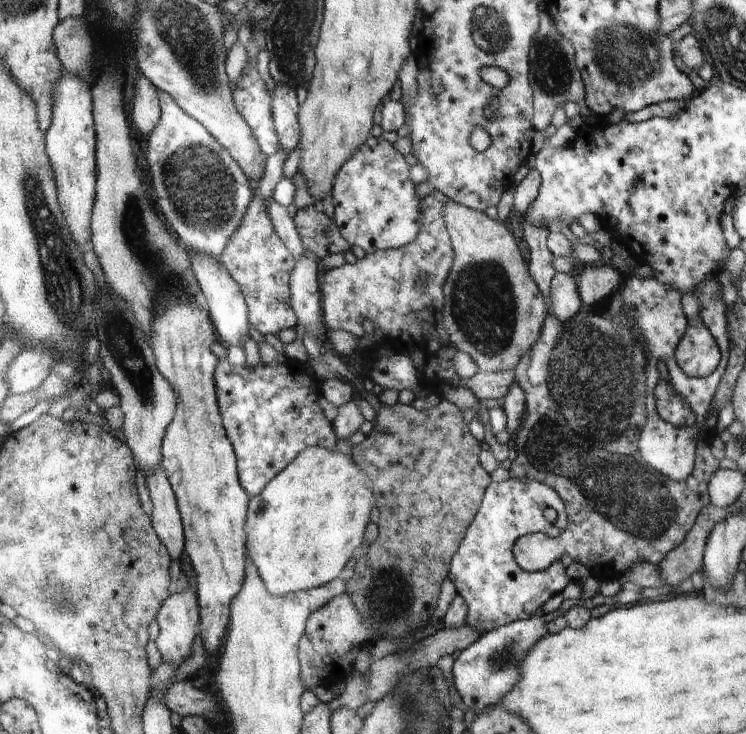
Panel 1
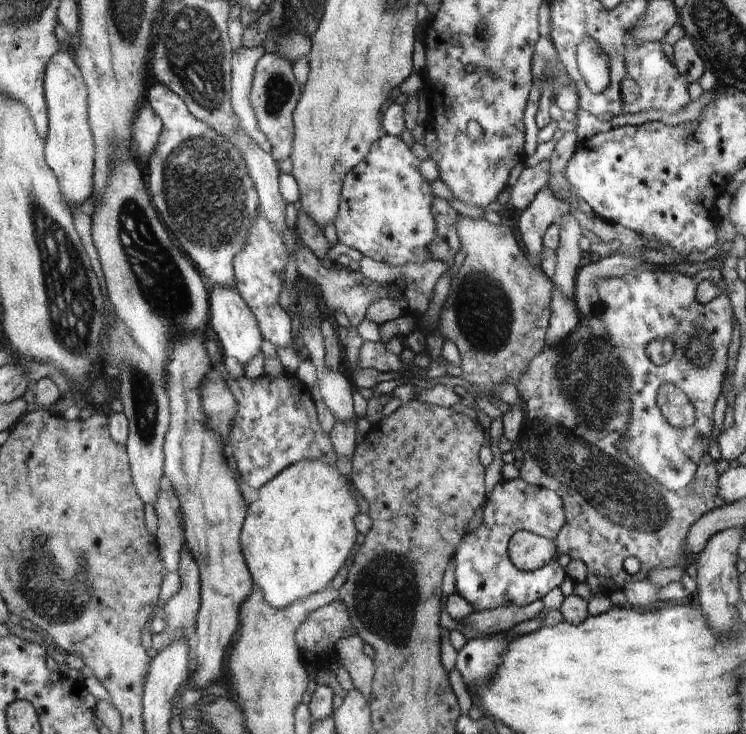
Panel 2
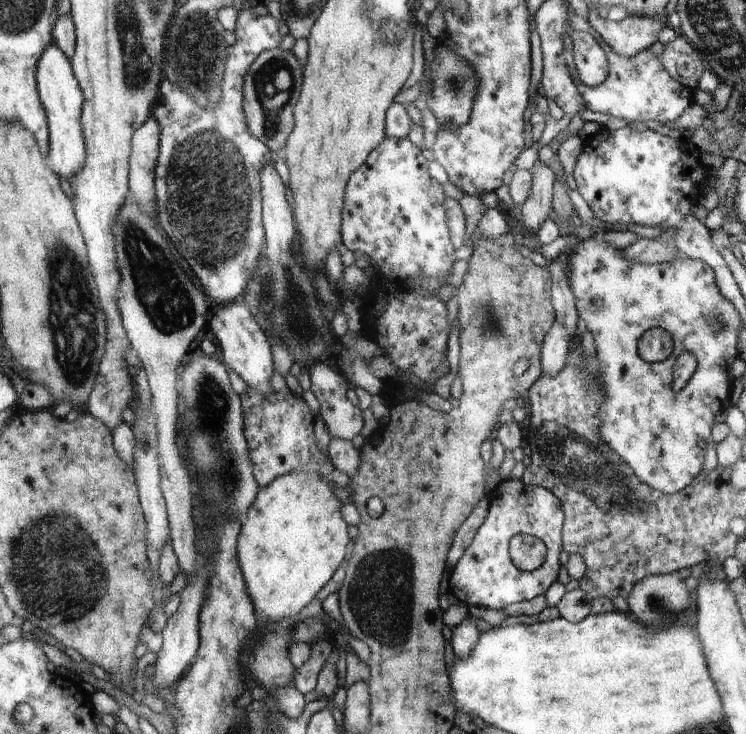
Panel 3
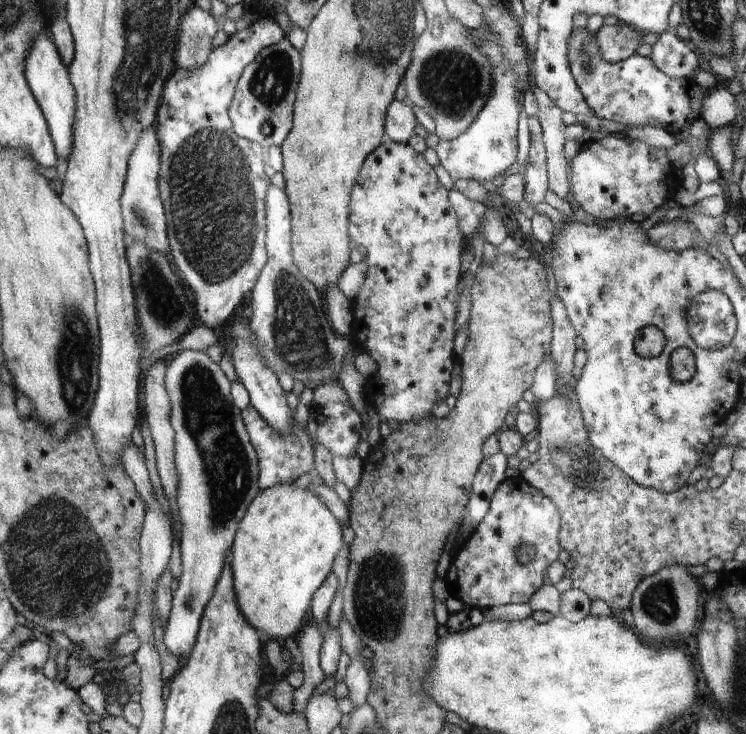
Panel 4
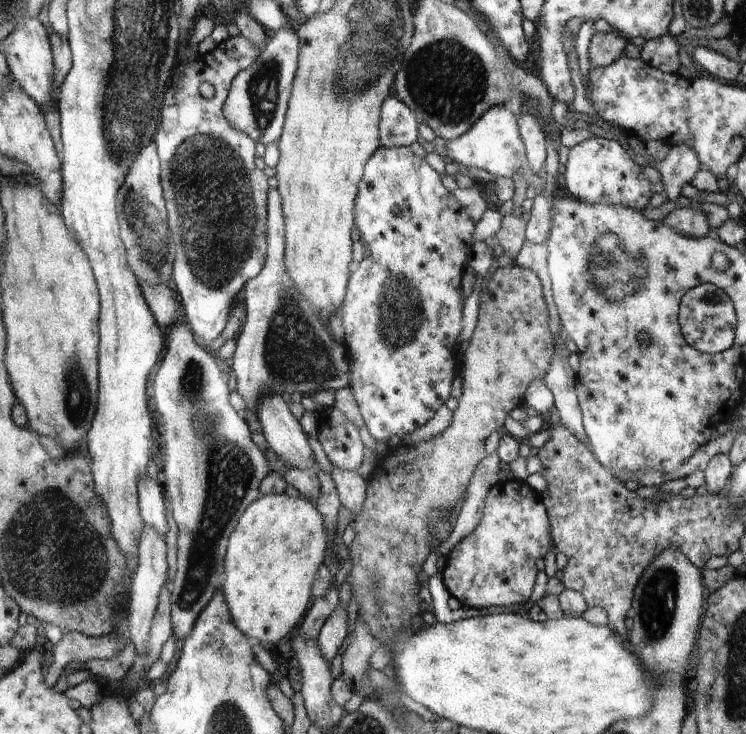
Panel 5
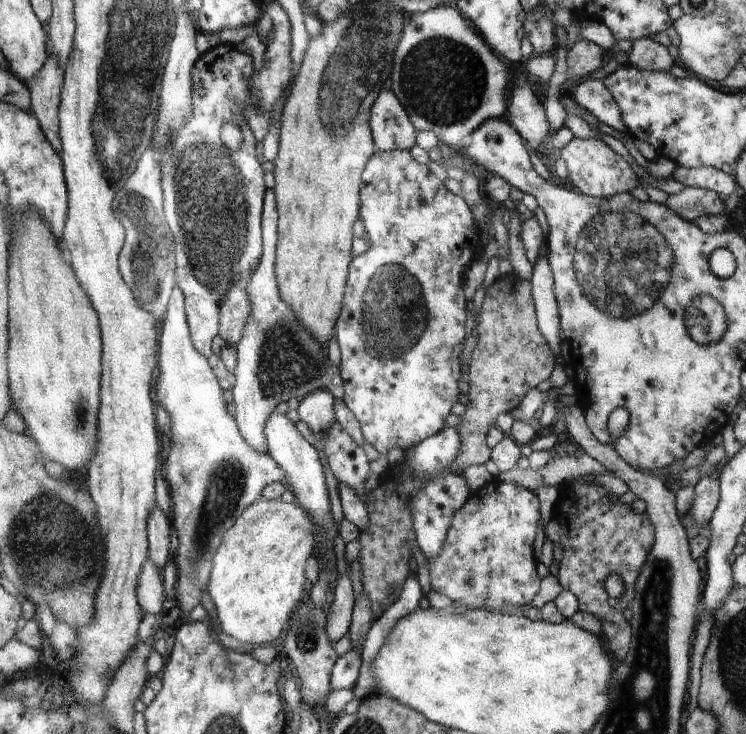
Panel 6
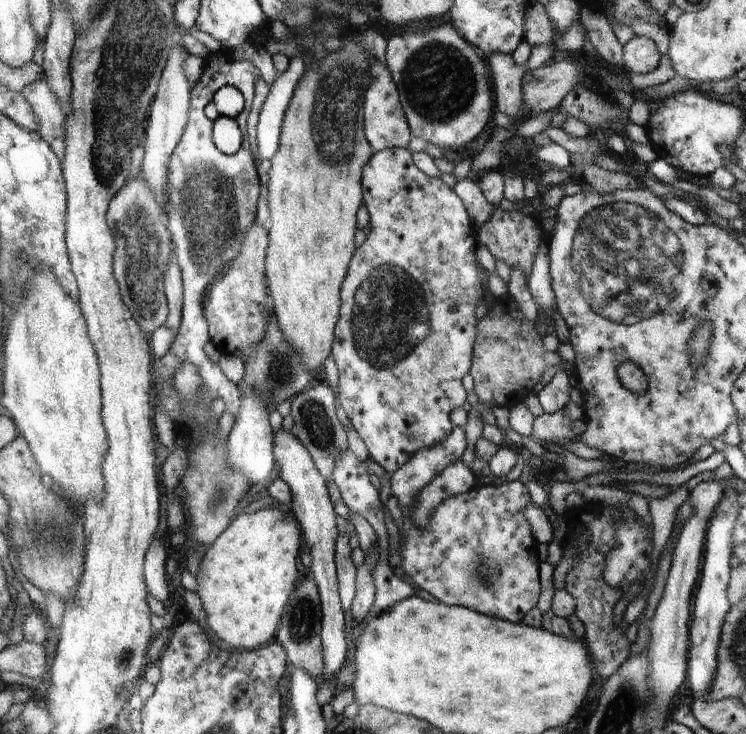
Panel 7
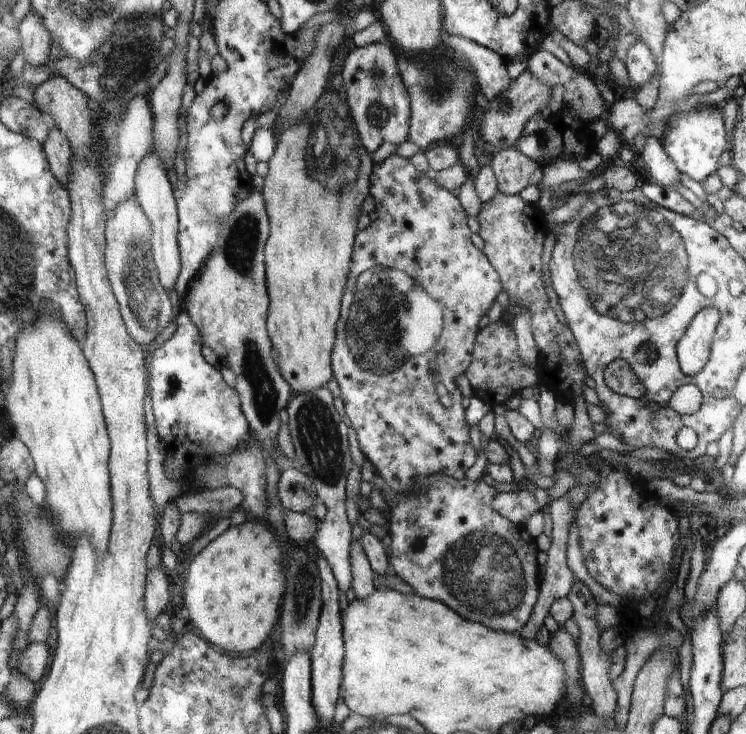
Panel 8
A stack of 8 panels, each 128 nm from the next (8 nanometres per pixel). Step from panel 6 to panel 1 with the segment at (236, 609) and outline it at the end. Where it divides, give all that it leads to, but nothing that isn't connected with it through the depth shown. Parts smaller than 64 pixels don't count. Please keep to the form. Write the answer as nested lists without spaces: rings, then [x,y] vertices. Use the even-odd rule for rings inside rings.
[[[320,446],[309,447],[292,468],[284,468],[279,474],[260,495],[252,496],[246,521],[247,559],[254,564],[267,592],[274,597],[322,587],[337,579],[348,560],[353,558],[354,550],[365,539],[364,530],[367,530],[375,502],[371,481],[350,456],[339,450],[332,452]]]

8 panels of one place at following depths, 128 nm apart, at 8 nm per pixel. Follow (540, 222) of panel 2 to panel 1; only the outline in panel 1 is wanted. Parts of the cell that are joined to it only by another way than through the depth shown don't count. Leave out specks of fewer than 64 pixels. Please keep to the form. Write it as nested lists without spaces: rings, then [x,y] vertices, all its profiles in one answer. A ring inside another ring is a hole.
[[[528,218],[524,224],[524,242],[530,249],[528,265],[531,276],[544,292],[549,316],[540,340],[513,369],[515,382],[525,393],[526,411],[516,438],[518,456],[512,462],[509,474],[514,479],[535,481],[554,489],[566,504],[568,524],[557,537],[549,537],[541,532],[521,535],[514,542],[514,558],[520,569],[534,573],[544,571],[566,554],[574,563],[588,568],[589,574],[600,584],[614,583],[638,562],[650,562],[655,566],[663,563],[683,543],[687,533],[698,522],[698,512],[711,505],[711,498],[708,498],[709,484],[720,466],[708,448],[706,433],[705,440],[698,446],[695,471],[682,483],[660,475],[643,460],[637,450],[637,441],[647,418],[645,369],[649,353],[645,339],[639,329],[631,324],[624,308],[616,320],[612,320],[610,312],[597,315],[587,308],[566,324],[560,323],[551,314],[549,292],[556,272],[551,264],[553,255],[547,248],[550,232],[550,226],[534,225]]]

